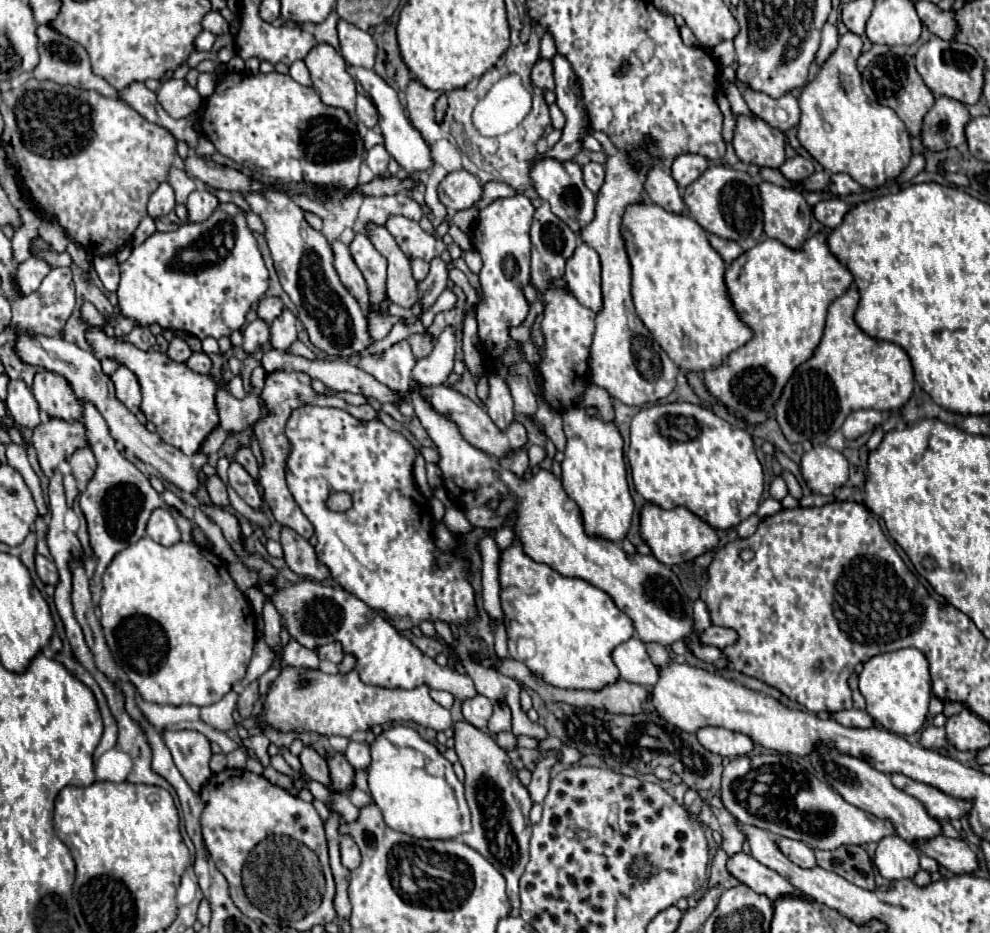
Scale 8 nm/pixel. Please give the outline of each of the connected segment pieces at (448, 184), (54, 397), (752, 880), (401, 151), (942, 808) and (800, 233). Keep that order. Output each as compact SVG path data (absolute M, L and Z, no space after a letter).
M456 170L446 174L446 178L440 182L438 198L452 212L466 210L482 198L482 184L474 174L466 170Z
M40 370L34 376L32 384L34 398L38 400L40 408L48 412L48 416L62 418L62 420L80 420L82 418L82 404L70 390L68 382L62 376L52 372Z
M740 852L740 854L730 856L728 870L742 884L746 884L748 888L752 888L758 894L768 896L770 900L778 900L780 896L804 896L804 892L796 892L796 888L792 888L792 884L788 884L788 880L784 880L784 876L780 876L778 872L760 864L750 854Z
M348 66L348 74L358 82L358 86L370 96L370 100L374 102L376 110L378 110L378 126L382 130L382 136L384 136L384 146L386 150L390 152L390 156L408 172L408 176L418 176L422 172L428 172L432 170L434 166L434 160L432 160L432 154L430 154L430 146L428 142L422 138L422 134L410 124L410 120L406 118L404 114L404 108L398 100L398 94L394 88L390 88L380 76L376 76L374 70L368 70L368 68L356 68L356 66Z
M892 774L892 784L900 788L902 792L908 792L910 796L916 796L930 816L938 820L956 820L968 816L968 812L974 806L974 800L958 800L954 796L948 796L946 792L940 792L934 786L916 782L902 774Z
M770 182L760 184L764 232L768 238L776 238L788 248L800 250L810 236L810 206L804 194L790 188L774 186Z

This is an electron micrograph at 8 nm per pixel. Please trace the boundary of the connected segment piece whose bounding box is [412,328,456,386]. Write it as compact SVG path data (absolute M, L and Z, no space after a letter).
M446 328L438 336L436 348L432 348L432 352L426 358L416 362L412 370L412 380L424 386L446 384L454 366L454 346L456 346L456 334L452 328Z

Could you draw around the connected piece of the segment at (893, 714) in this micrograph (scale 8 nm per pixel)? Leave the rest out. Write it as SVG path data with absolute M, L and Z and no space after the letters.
M904 648L870 658L864 664L858 682L860 692L866 698L866 712L886 730L900 736L910 736L922 728L928 714L928 700L932 688L930 688L928 662L920 650Z

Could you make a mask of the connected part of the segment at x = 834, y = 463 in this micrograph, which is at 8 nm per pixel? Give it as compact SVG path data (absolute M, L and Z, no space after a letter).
M822 444L802 454L800 470L812 492L832 494L848 480L848 460L842 452Z

